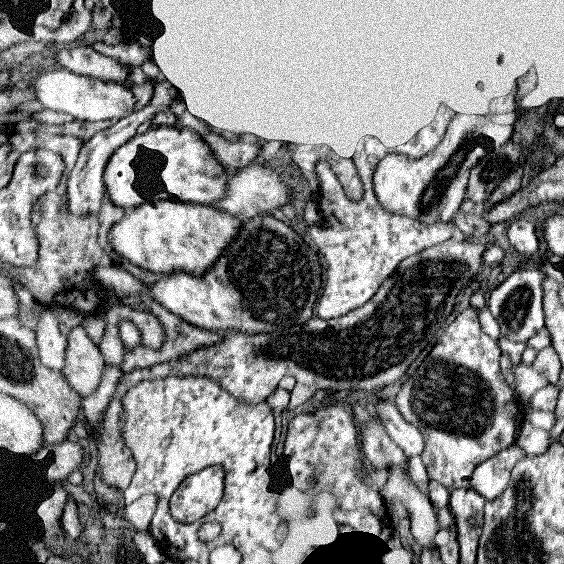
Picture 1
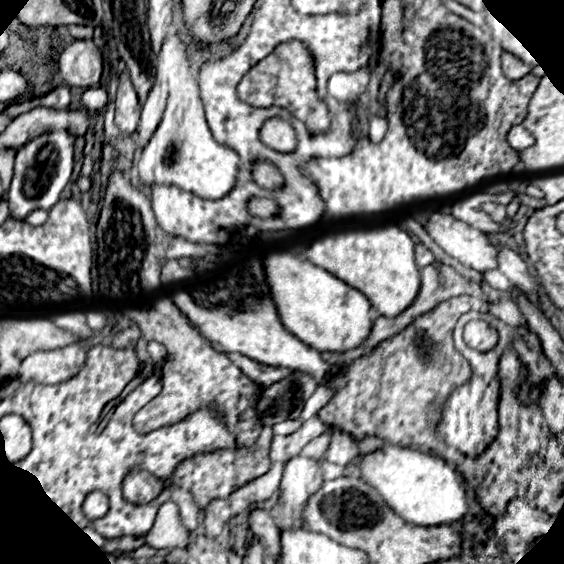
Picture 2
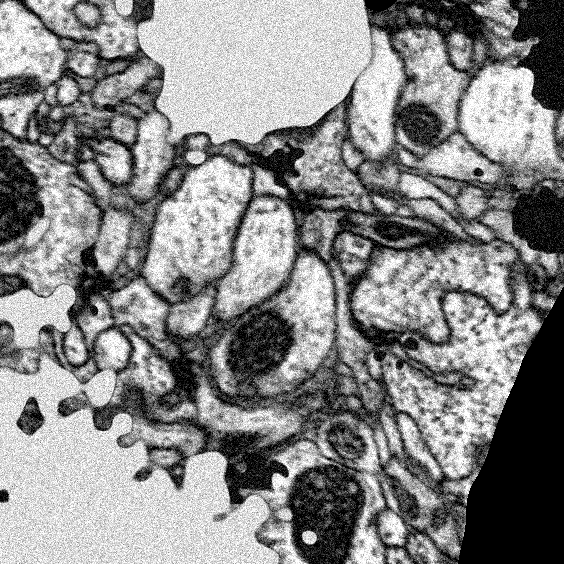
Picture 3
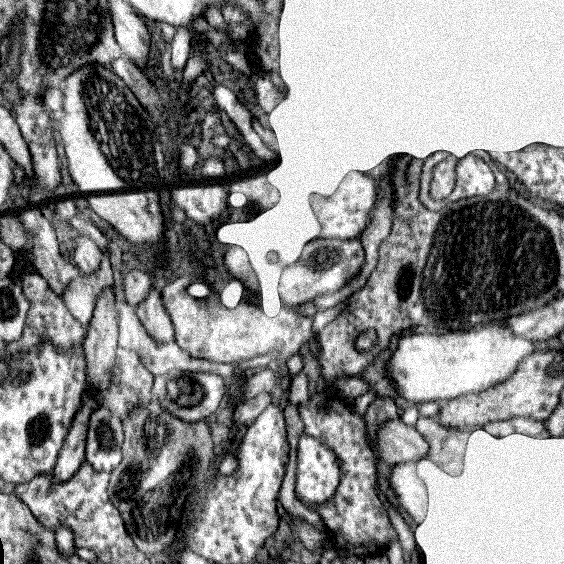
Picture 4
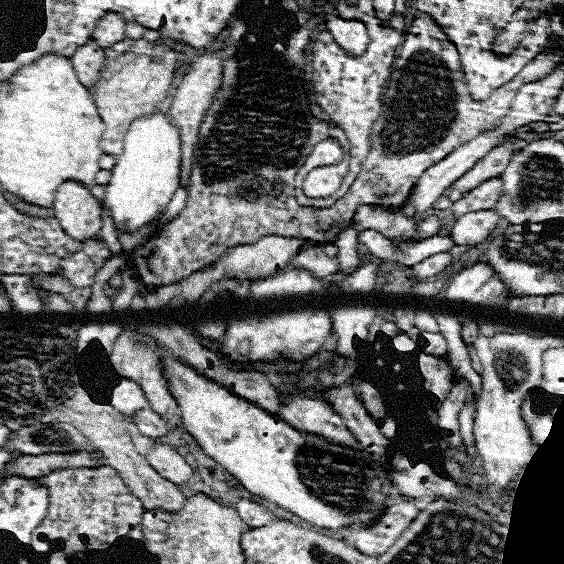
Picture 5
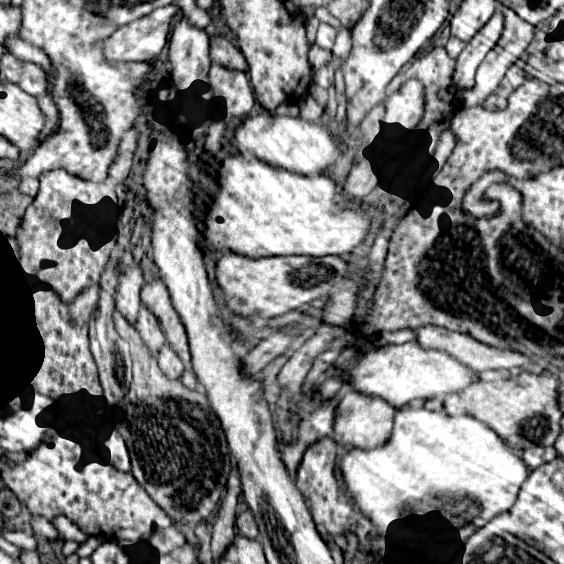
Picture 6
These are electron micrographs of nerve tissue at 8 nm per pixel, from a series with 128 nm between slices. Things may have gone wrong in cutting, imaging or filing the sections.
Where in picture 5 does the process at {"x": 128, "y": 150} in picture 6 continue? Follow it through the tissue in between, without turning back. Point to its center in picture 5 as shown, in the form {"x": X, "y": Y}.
{"x": 252, "y": 514}

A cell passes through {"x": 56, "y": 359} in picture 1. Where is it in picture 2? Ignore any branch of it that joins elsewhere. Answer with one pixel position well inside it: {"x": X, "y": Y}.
{"x": 330, "y": 471}

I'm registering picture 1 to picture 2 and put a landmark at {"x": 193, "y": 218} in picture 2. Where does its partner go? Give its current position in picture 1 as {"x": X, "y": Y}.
{"x": 377, "y": 230}

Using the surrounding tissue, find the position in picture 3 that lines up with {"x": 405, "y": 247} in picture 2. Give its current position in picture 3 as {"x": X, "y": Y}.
{"x": 188, "y": 170}

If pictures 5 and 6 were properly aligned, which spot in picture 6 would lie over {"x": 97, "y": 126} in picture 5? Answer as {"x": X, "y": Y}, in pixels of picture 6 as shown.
{"x": 475, "y": 428}

